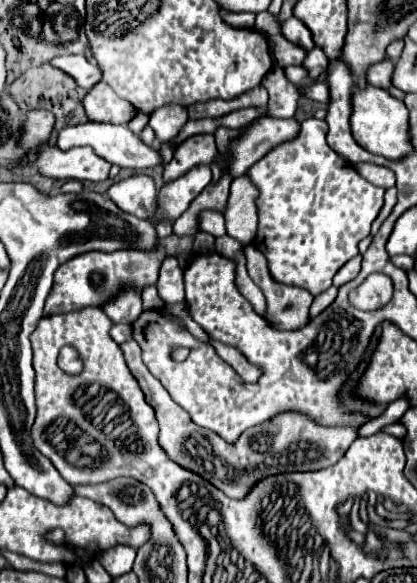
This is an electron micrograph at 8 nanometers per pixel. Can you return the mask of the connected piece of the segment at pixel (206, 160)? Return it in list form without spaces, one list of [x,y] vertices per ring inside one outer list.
[[[213,134],[191,136],[189,140],[185,140],[185,144],[179,144],[175,148],[173,160],[163,168],[165,184],[181,178],[197,164],[211,164],[215,154],[217,154],[217,146],[215,146]]]

